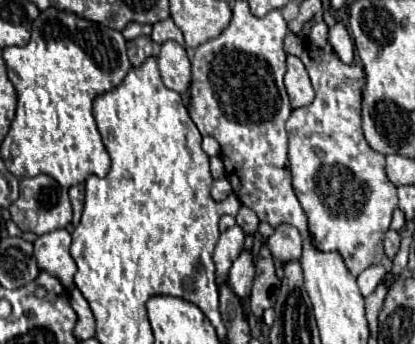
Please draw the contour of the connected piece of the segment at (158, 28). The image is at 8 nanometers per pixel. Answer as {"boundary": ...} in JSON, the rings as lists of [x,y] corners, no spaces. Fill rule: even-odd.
{"boundary":[[[166,19],[166,21],[158,21],[154,25],[154,31],[152,31],[152,39],[156,43],[164,43],[164,37],[170,37],[174,41],[178,41],[180,45],[184,45],[184,39],[182,39],[182,31],[174,25],[172,19]]]}

